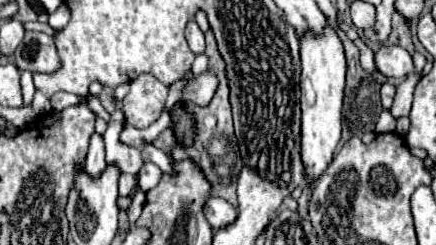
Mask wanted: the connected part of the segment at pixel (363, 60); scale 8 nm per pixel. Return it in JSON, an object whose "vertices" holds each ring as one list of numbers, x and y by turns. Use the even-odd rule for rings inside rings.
{"vertices":[[355,40,353,42,360,48,360,63,363,69,370,73,376,81,384,84,387,78,376,69,373,51,368,48,363,40]]}

